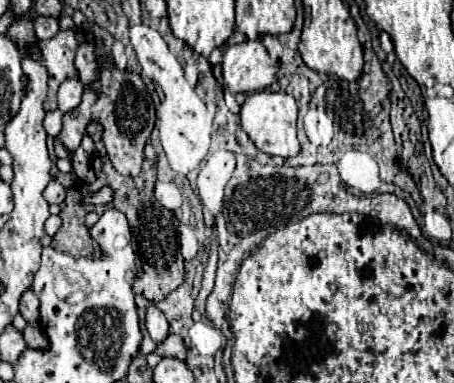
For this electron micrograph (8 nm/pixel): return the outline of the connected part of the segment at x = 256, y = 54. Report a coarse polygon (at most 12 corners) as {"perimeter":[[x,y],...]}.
{"perimeter":[[261,40],[223,52],[233,94],[265,90],[277,74]]}

